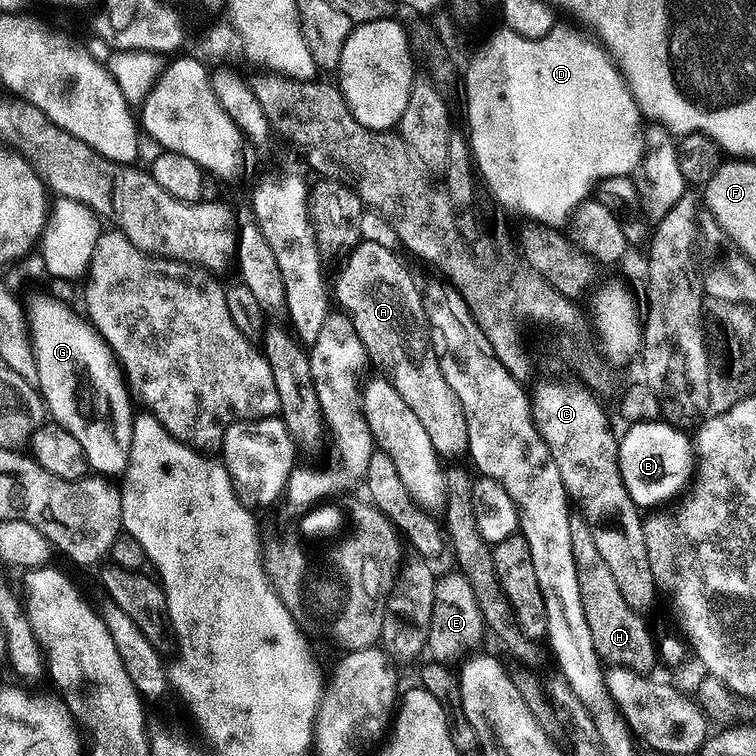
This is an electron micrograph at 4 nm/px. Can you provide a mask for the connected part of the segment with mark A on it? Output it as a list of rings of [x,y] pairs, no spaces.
[[[363,241],[356,245],[351,252],[343,257],[344,265],[336,276],[336,292],[334,288],[334,300],[341,304],[343,315],[351,320],[354,330],[366,353],[367,359],[372,360],[381,368],[379,370],[387,379],[392,381],[394,390],[414,410],[418,422],[430,434],[430,442],[435,446],[441,457],[456,456],[467,453],[468,427],[466,426],[462,408],[454,390],[446,386],[446,378],[440,369],[441,357],[436,356],[436,348],[432,345],[434,333],[428,326],[426,310],[424,309],[424,297],[421,289],[416,288],[416,280],[408,273],[406,265],[402,264],[397,253],[391,248],[378,246],[378,242]]]

